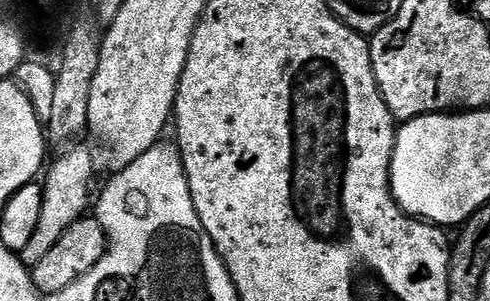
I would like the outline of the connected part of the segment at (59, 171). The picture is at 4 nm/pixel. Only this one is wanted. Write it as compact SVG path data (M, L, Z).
M75 144L64 149L60 153L64 154L52 164L51 171L49 171L50 166L46 171L47 179L45 179L46 174L42 179L41 220L37 220L37 228L33 231L29 244L25 244L25 248L21 248L17 252L23 265L28 268L35 266L37 260L41 260L41 256L45 256L45 252L49 252L49 248L53 248L53 244L57 244L57 240L61 240L61 236L65 236L65 228L69 228L78 218L84 217L88 213L87 197L91 194L91 181L95 178L95 162L91 159L90 152L79 145Z

